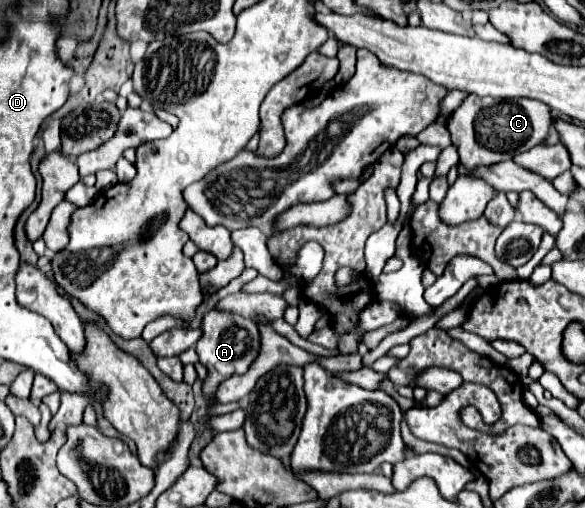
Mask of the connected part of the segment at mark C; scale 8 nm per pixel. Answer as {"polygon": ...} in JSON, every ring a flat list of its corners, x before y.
{"polygon":[[469,95,459,109,449,117,447,129,453,145,459,147,461,165,473,171,477,165,493,165,511,159,517,151,527,151,541,145,555,125,551,107,535,99,495,99]]}

